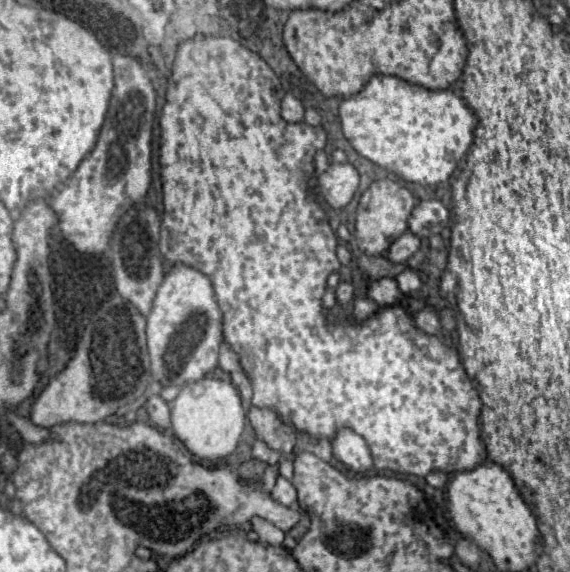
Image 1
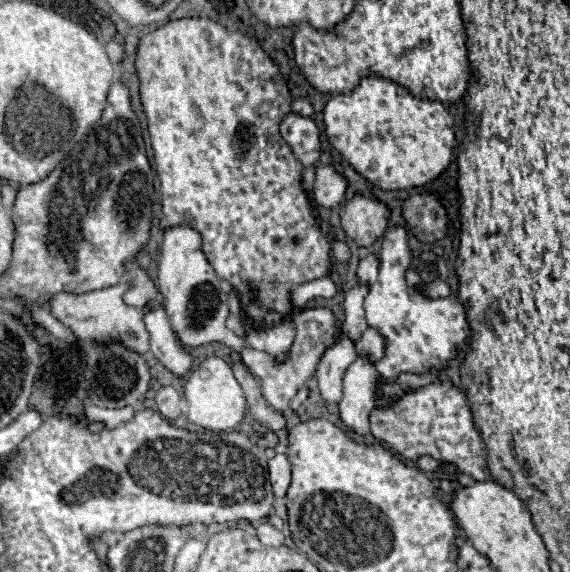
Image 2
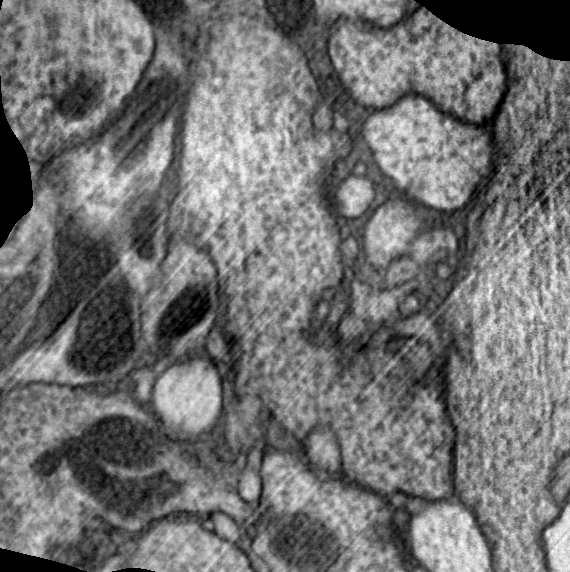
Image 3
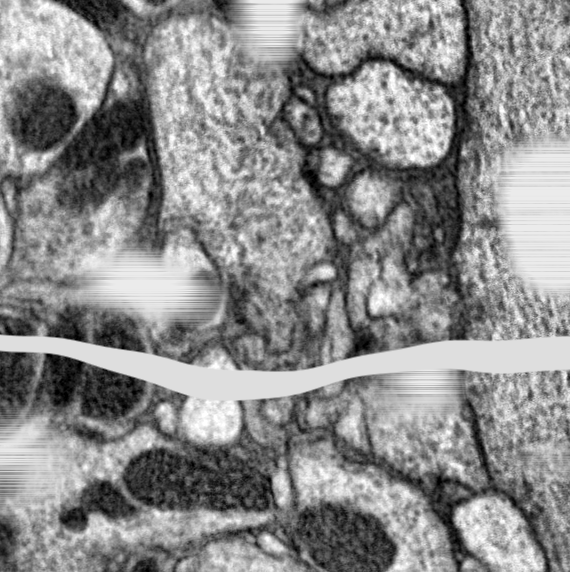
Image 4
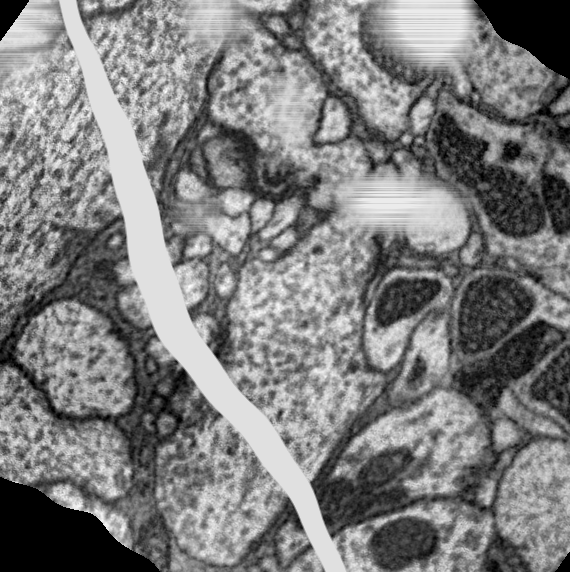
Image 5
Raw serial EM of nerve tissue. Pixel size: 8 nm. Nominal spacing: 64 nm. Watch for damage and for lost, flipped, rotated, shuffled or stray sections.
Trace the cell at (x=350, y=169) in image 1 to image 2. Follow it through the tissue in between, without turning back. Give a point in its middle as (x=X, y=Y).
(x=330, y=187)

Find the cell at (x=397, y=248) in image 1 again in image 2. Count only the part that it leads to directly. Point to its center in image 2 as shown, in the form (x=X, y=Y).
(x=368, y=269)

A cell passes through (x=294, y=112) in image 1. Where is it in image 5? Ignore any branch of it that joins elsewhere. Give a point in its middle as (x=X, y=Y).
(x=167, y=422)

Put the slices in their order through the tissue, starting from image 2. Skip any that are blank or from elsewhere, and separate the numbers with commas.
2, 4, 5, 3, 1

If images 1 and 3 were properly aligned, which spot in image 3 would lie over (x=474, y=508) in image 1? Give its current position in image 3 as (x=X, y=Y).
(x=432, y=538)

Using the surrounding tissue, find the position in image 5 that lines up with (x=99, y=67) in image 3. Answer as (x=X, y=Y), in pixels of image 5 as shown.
(x=368, y=559)

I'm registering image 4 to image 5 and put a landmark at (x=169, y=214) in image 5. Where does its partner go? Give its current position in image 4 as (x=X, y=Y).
(x=429, y=252)

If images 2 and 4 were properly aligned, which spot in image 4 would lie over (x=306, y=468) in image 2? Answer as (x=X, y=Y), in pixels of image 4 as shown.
(x=306, y=477)

